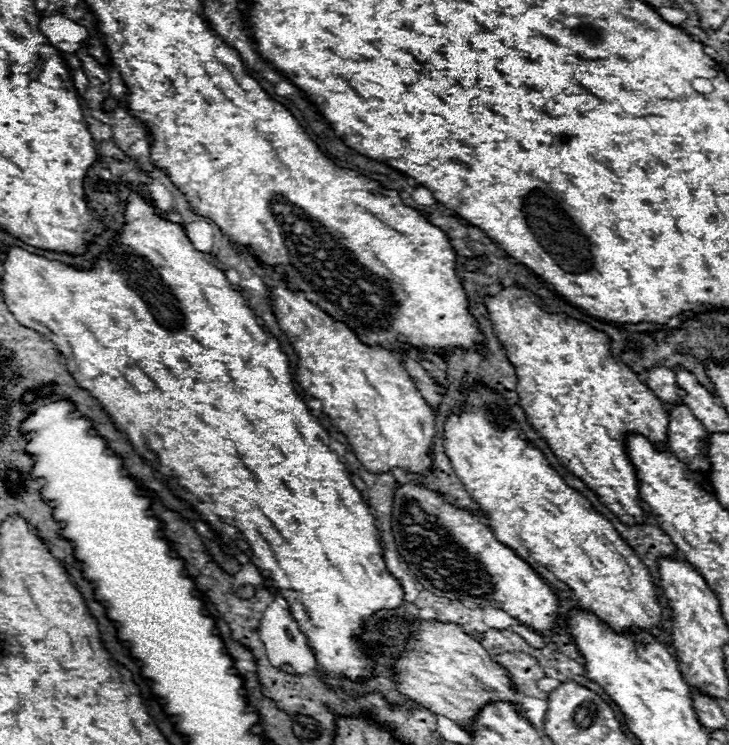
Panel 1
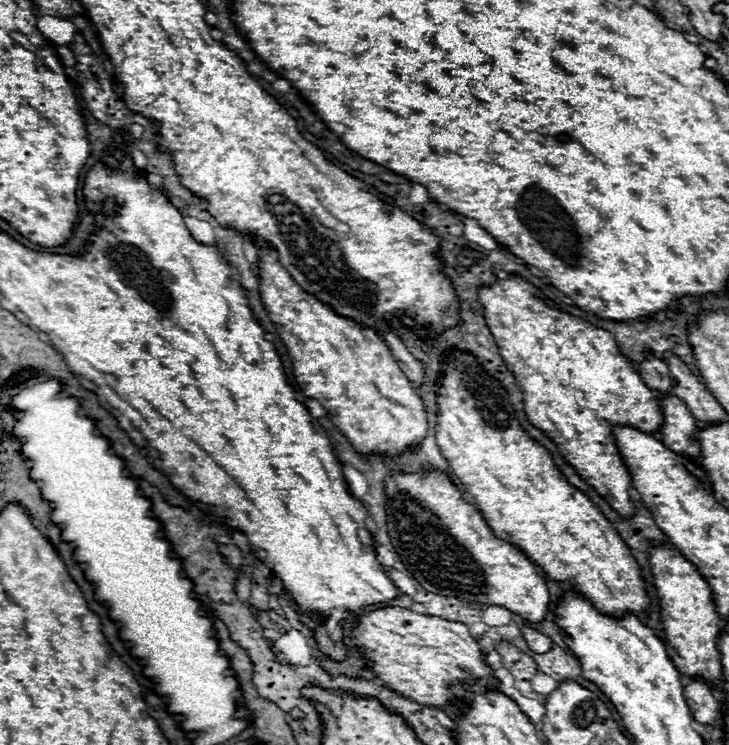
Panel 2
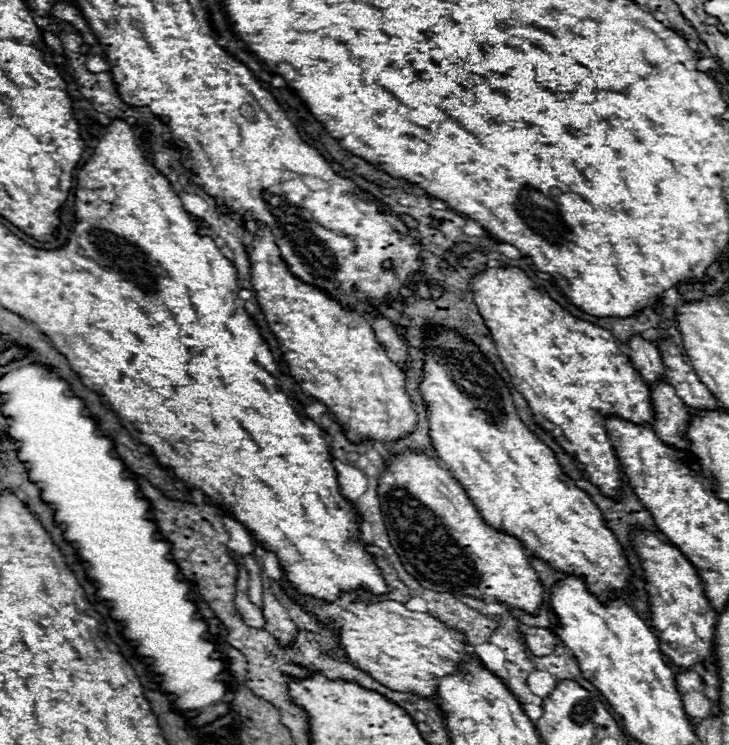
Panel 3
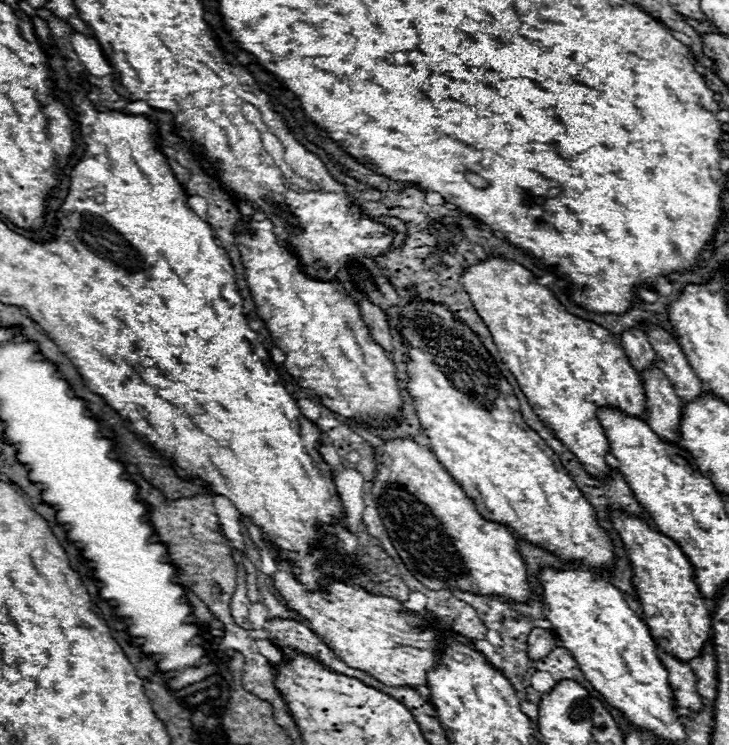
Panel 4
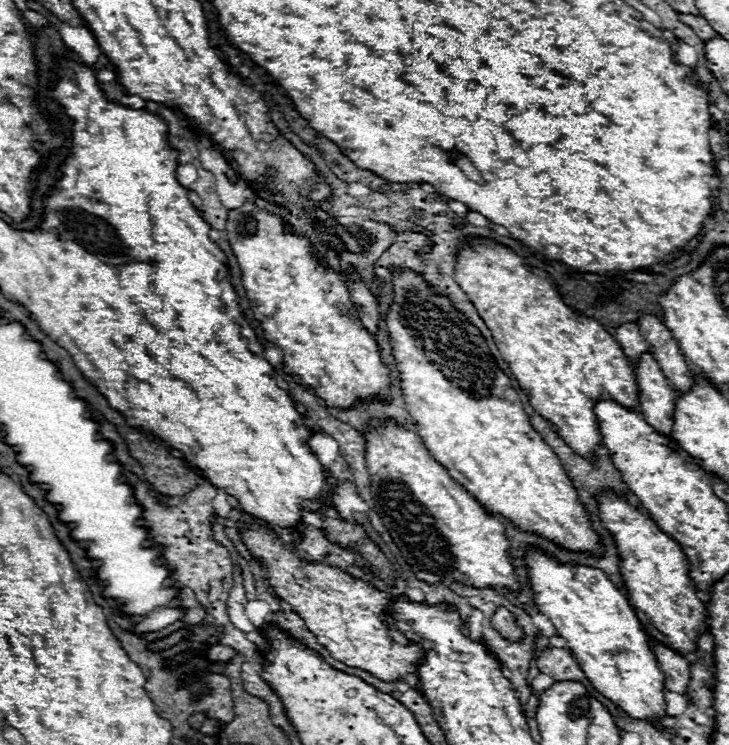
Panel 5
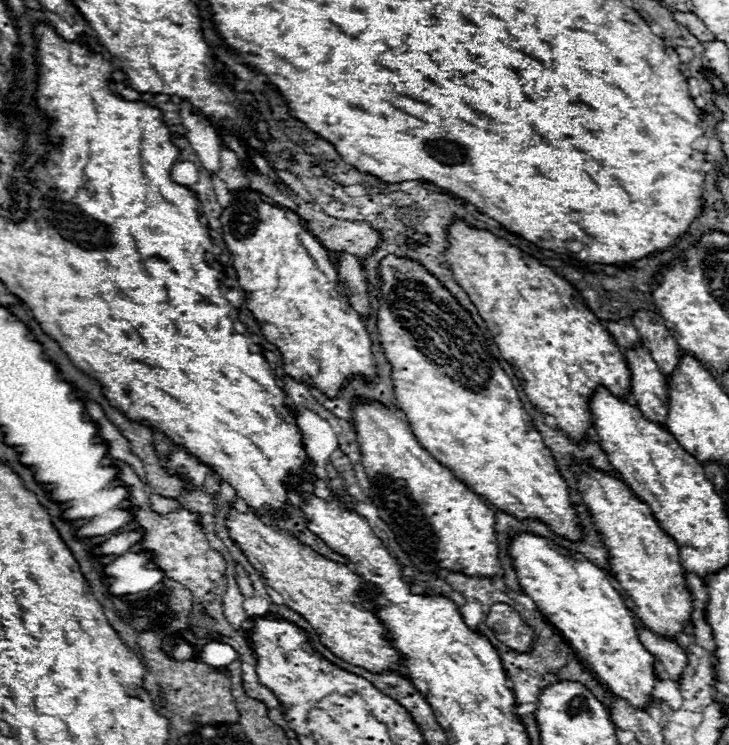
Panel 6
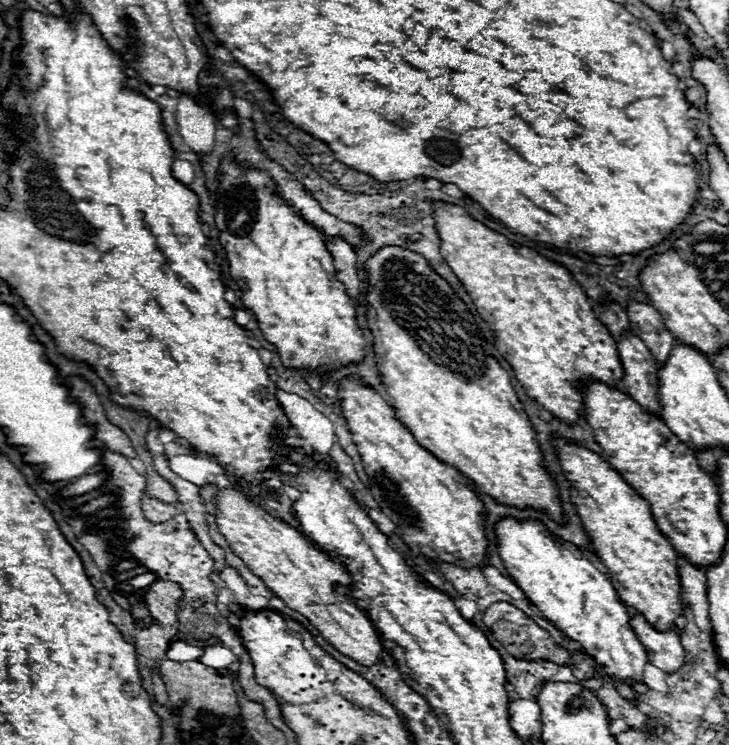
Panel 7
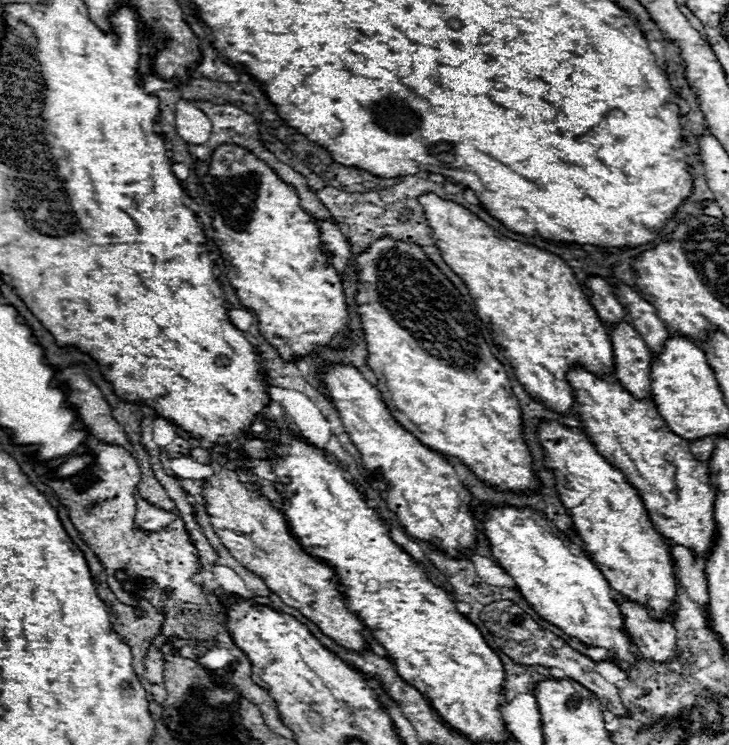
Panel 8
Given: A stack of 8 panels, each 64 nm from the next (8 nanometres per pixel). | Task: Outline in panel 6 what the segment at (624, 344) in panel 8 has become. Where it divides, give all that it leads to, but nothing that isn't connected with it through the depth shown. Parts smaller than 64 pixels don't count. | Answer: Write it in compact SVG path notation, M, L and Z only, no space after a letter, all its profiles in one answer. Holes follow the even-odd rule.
M636 346L622 352L630 366L630 398L642 410L642 414L666 426L668 398L666 398L666 376L660 372L646 346Z

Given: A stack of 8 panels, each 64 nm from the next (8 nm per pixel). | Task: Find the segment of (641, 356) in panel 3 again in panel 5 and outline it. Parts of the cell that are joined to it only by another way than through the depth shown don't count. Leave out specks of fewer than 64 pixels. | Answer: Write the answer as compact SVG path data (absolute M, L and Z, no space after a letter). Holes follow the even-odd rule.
M626 322L626 324L618 326L618 328L614 328L614 338L618 340L624 354L630 360L636 360L642 352L648 352L648 344L642 338L642 334L640 334L640 330L638 330L638 326L634 322Z

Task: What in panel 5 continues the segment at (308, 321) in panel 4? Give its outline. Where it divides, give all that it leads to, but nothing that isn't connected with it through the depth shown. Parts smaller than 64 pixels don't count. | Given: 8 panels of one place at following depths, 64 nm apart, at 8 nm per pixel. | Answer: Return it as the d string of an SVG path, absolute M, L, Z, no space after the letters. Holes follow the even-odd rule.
M244 204L228 212L226 238L242 272L242 286L246 290L246 298L252 302L250 310L254 312L254 318L260 320L266 340L284 350L284 372L290 374L294 382L310 386L328 406L342 410L352 406L356 398L370 398L386 392L388 366L380 360L378 344L362 326L342 276L328 266L308 236L284 232L280 214L272 214L256 204Z

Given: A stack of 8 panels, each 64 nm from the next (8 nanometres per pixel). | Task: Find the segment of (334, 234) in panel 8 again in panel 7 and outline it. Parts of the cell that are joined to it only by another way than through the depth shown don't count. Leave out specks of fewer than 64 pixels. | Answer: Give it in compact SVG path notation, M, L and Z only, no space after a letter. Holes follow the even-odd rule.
M330 238L326 240L326 248L334 258L334 266L338 272L338 280L346 286L348 296L360 300L362 296L362 282L358 280L356 270L356 252L344 238Z

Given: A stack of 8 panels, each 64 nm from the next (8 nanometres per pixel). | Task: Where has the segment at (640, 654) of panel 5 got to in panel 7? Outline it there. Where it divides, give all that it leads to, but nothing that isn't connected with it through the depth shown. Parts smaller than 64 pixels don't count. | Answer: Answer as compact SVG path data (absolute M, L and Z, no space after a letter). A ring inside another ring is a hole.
M506 516L496 522L494 534L498 556L502 558L508 574L536 606L542 618L554 622L558 630L580 642L596 666L604 666L604 670L614 678L616 690L624 698L632 698L634 690L624 682L624 678L642 682L648 656L632 632L628 610L618 600L618 594L606 574L600 572L590 560L576 558L568 552L558 540L552 538L552 534L546 532L544 524L532 518L518 520L514 516Z

